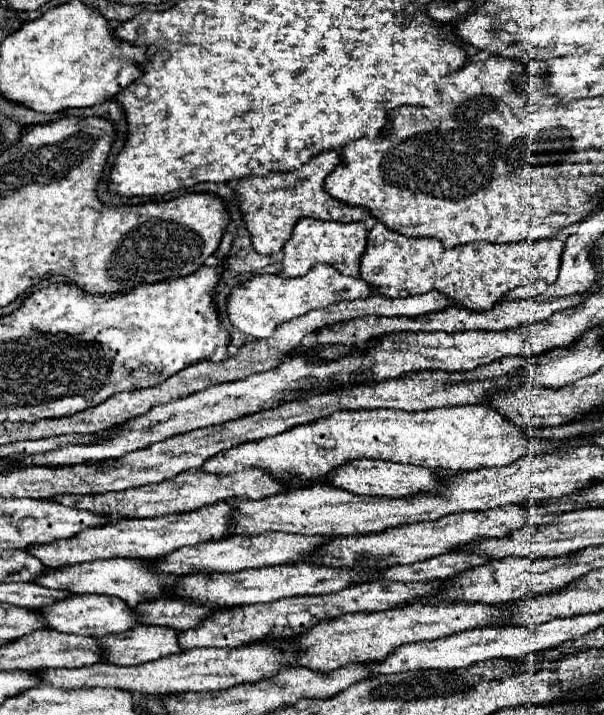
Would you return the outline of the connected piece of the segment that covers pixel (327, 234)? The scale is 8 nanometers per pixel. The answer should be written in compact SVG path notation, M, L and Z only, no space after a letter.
M299 219L293 227L291 239L283 247L283 277L301 277L313 265L327 263L341 271L343 275L359 275L359 259L365 251L367 227L359 223L339 223L339 221L317 221L317 219Z

